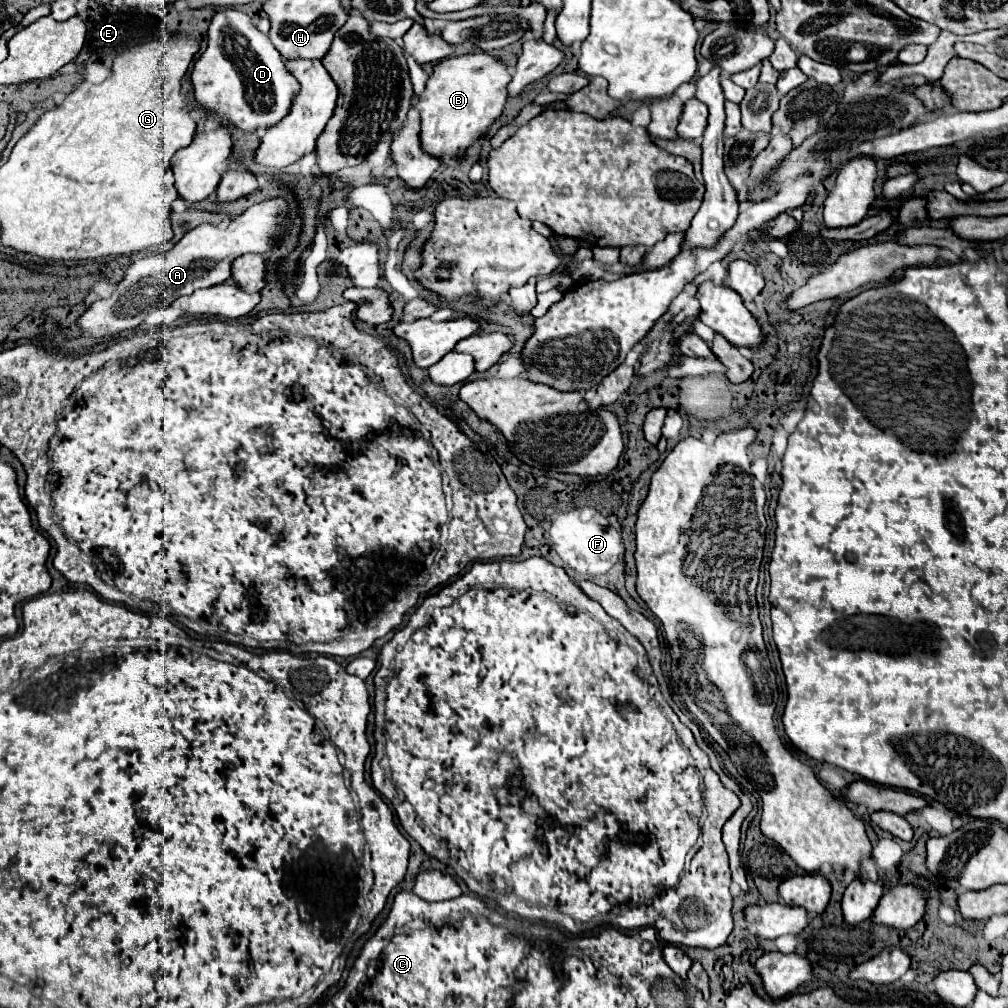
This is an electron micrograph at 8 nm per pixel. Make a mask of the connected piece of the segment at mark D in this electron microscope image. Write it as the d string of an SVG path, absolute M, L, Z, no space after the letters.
M226 10L218 12L212 18L212 24L208 28L208 48L206 52L194 62L192 68L192 88L194 88L194 98L196 102L214 118L222 118L228 126L234 126L242 132L256 132L260 128L272 128L276 126L282 118L288 116L298 92L300 84L288 76L288 70L284 66L284 60L272 40L262 34L250 18L240 12L240 10Z

